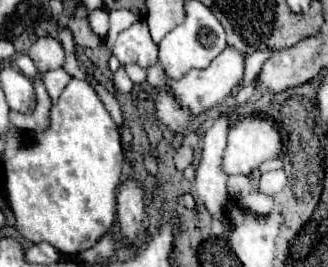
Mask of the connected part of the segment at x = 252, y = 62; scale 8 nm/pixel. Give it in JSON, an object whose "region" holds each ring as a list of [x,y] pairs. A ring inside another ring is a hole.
{"region":[[[262,50],[262,52],[254,52],[254,56],[250,56],[248,60],[246,60],[246,72],[244,72],[244,86],[250,82],[250,78],[262,68],[262,64],[270,58],[270,56],[274,56],[278,50]]]}

